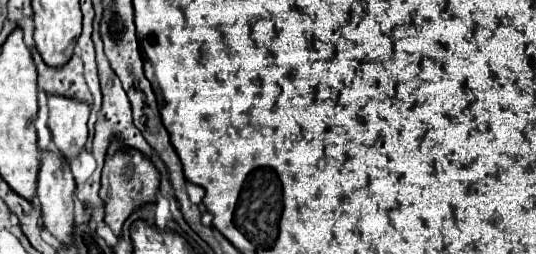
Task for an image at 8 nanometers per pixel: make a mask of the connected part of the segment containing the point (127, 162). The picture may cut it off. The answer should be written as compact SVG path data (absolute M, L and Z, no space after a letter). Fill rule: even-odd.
M111 139L111 147L107 151L101 175L99 195L105 201L105 221L115 235L121 233L121 227L133 209L137 209L141 203L155 201L157 189L159 189L159 171L155 169L155 165L141 151L125 147L117 139Z

